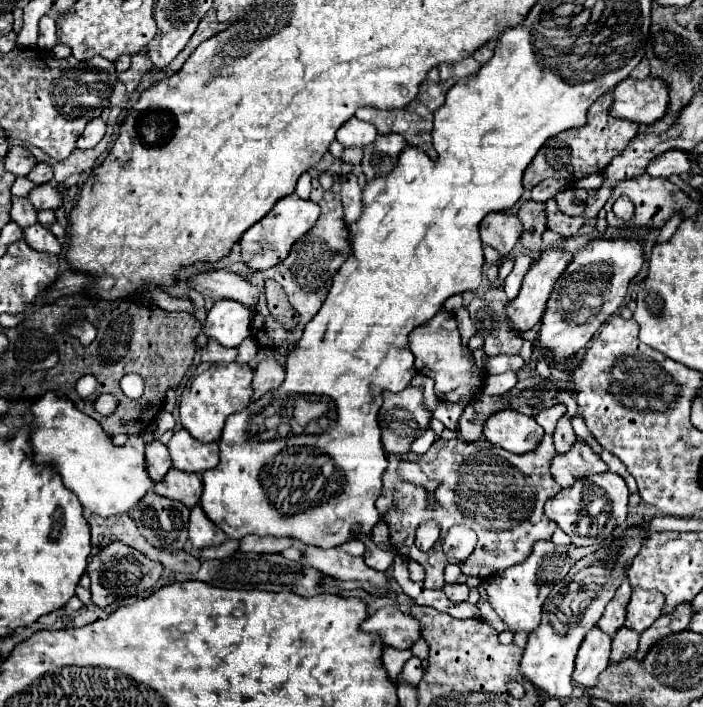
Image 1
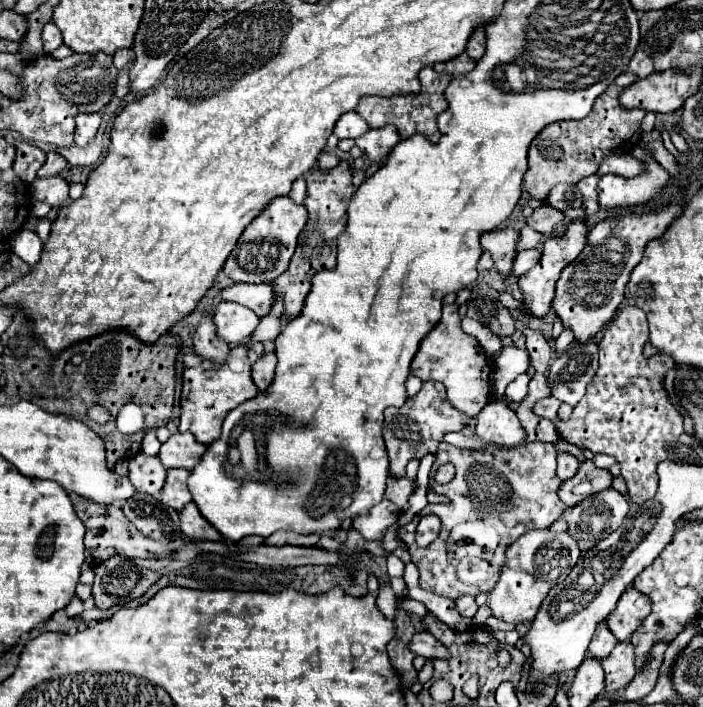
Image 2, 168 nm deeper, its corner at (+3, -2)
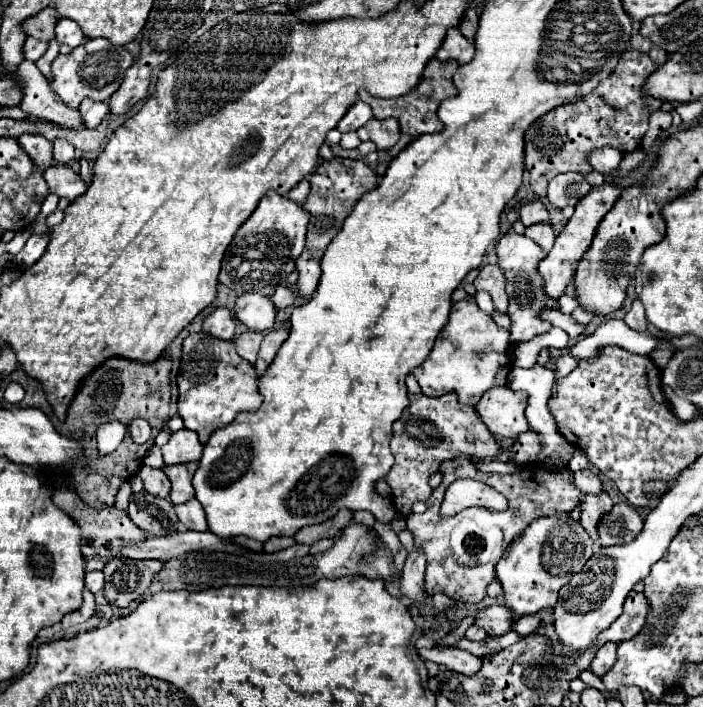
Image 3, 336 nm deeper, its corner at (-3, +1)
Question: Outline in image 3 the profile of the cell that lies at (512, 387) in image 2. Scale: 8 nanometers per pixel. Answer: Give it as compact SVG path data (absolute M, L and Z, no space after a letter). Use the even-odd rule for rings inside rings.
M512 367L510 375L508 375L508 385L512 389L522 389L528 393L528 407L526 407L526 417L528 417L528 423L530 423L530 429L534 433L538 433L540 437L540 455L536 461L537 465L548 467L548 469L566 469L572 455L574 455L574 447L564 439L564 435L558 431L556 423L554 423L554 417L550 415L548 411L548 399L552 397L552 387L556 383L556 373L548 367L530 367L530 369L520 369L520 367Z

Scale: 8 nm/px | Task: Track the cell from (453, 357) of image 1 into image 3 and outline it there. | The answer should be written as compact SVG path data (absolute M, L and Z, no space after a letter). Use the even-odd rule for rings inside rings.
M474 297L462 299L452 305L450 321L436 337L436 343L422 365L414 369L414 375L428 397L440 397L456 393L462 405L476 405L482 395L506 383L508 375L508 329L498 327L492 317L478 309Z

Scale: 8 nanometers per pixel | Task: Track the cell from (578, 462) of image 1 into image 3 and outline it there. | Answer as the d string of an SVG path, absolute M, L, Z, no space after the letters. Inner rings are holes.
M604 491L604 493L600 493L600 495L586 495L580 505L582 505L580 523L582 523L582 527L588 531L590 539L592 539L594 543L598 543L598 523L600 523L600 519L602 519L606 513L610 513L610 509L612 509L614 503L612 503L610 495Z

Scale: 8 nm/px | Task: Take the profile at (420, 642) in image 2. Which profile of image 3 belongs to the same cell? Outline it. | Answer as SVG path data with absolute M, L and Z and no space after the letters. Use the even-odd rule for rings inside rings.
M434 647L434 649L424 649L418 651L422 659L426 661L434 661L438 665L442 665L444 669L450 669L454 673L462 673L462 675L476 675L482 667L482 661L474 655L470 655L464 649L458 647Z

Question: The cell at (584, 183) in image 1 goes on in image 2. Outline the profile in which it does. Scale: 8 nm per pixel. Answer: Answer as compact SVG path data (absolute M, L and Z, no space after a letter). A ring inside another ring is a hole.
M636 146L632 150L634 158L642 158L646 164L646 174L638 178L622 178L616 174L604 174L598 180L598 202L602 210L618 208L618 206L640 206L650 200L656 200L664 194L664 188L670 180L668 172L652 158L646 158L642 150Z

